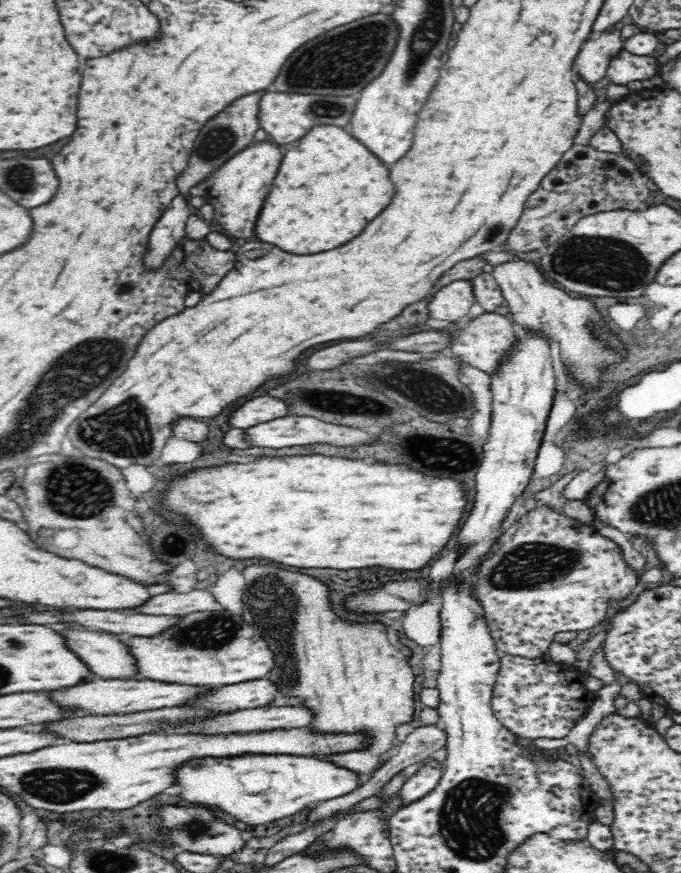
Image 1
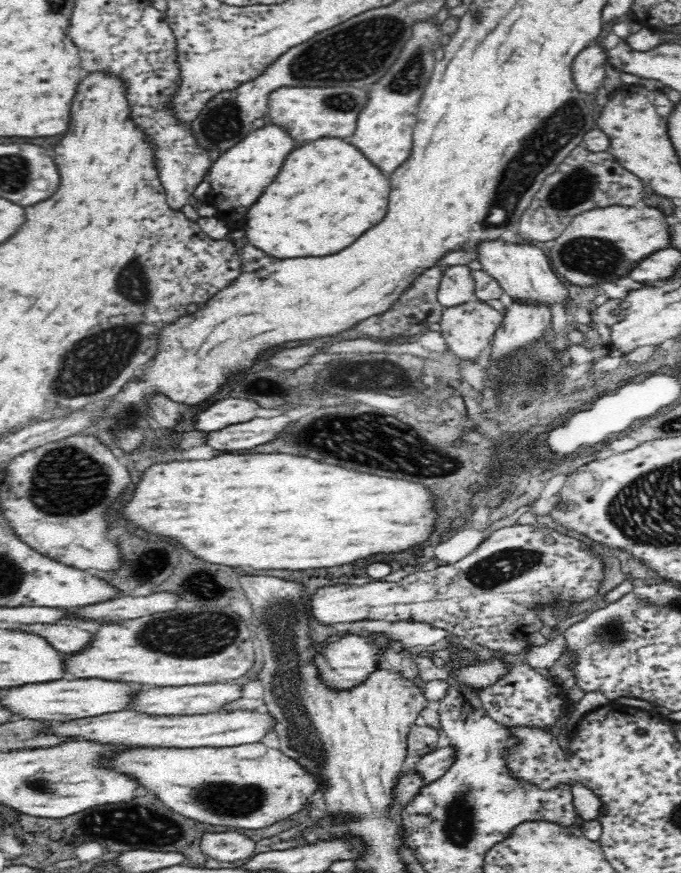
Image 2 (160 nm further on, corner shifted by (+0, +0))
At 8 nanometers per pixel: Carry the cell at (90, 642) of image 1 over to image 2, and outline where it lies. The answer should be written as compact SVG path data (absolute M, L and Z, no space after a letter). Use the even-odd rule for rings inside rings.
M54 623L54 624L2 624L3 628L8 630L22 630L28 634L40 634L46 638L52 648L60 650L60 653L78 652L86 644L90 644L90 632L82 628L72 626L71 624Z

